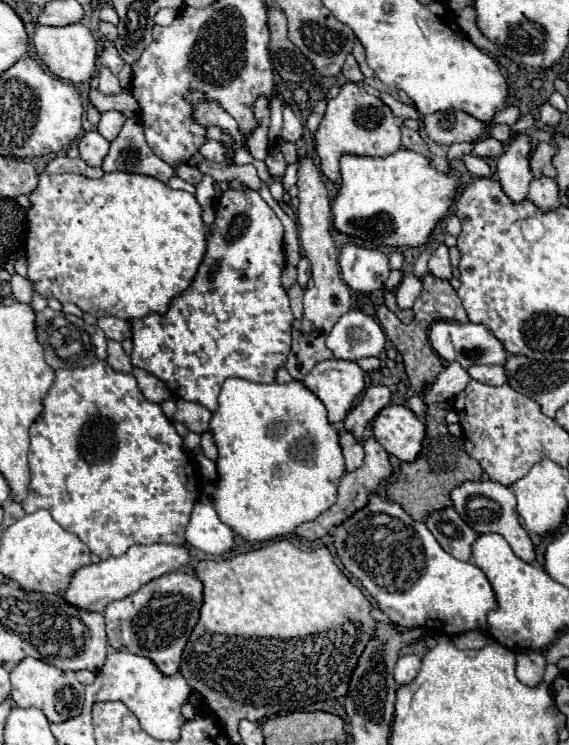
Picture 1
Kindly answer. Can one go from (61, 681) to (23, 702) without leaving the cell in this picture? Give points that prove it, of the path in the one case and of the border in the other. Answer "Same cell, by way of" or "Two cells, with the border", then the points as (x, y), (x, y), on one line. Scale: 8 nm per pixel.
Same cell, by way of (31, 685)

